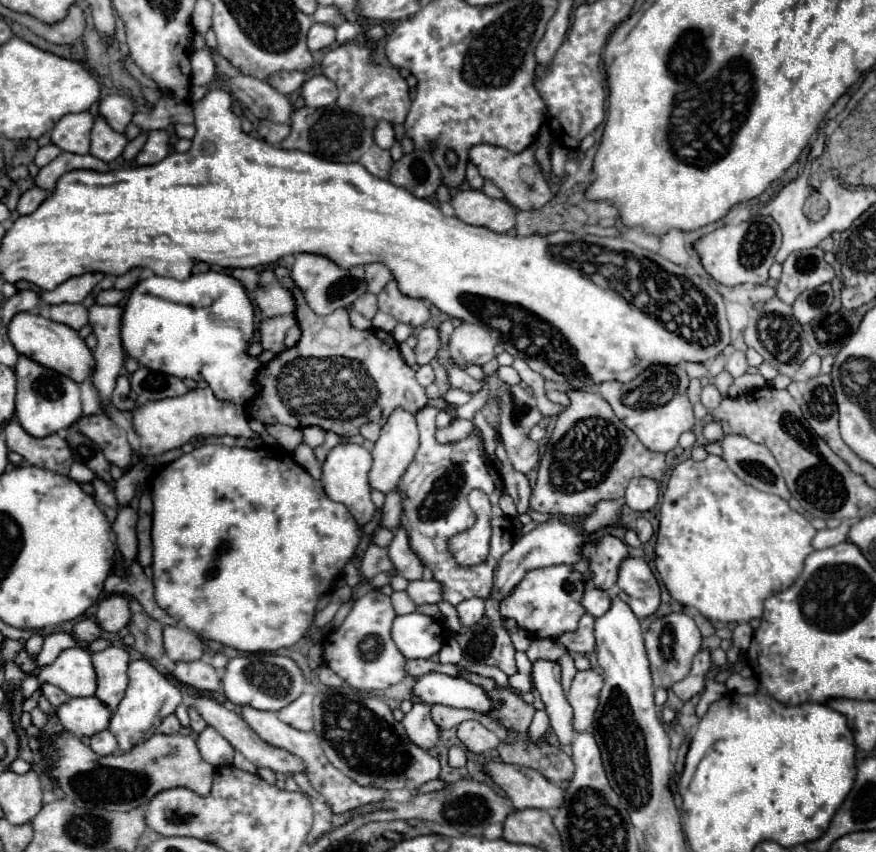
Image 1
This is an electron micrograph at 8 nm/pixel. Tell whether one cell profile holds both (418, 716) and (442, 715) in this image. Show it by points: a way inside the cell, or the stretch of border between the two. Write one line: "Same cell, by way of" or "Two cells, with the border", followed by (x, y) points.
Two cells, with the border (430, 706), (431, 717), (433, 718), (435, 725), (437, 725), (437, 727), (442, 732)

